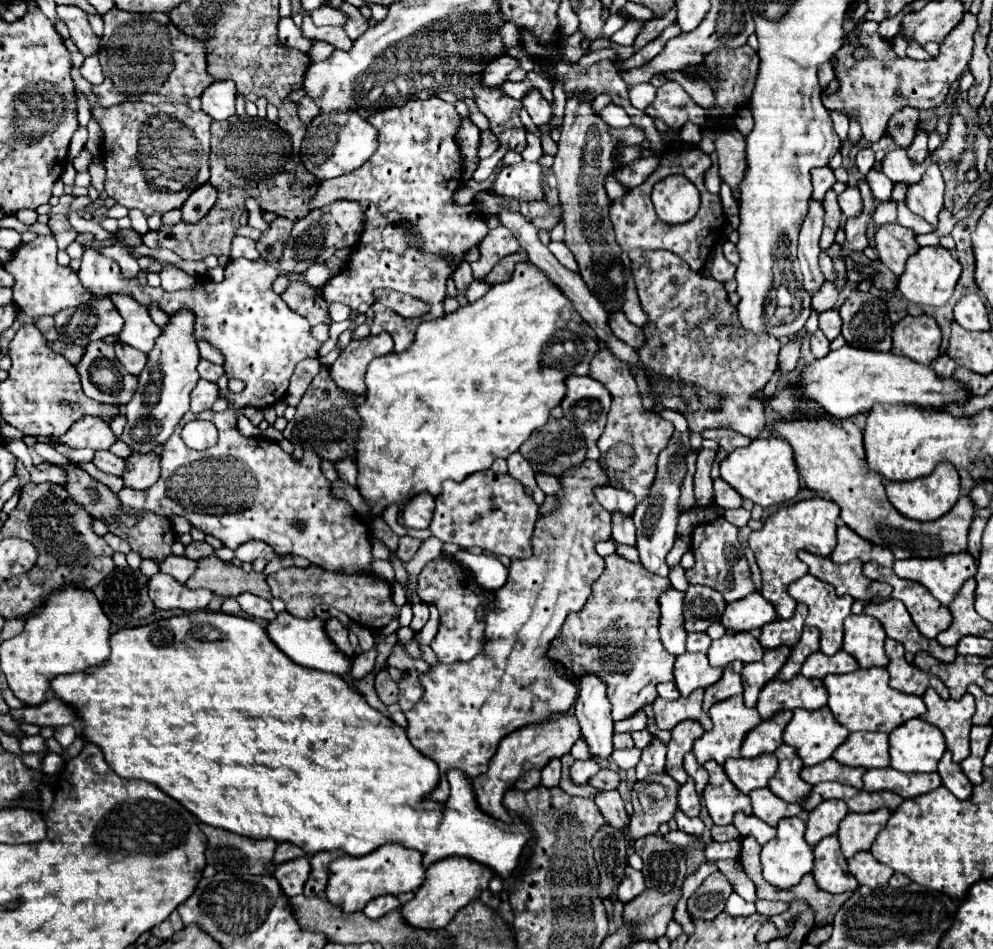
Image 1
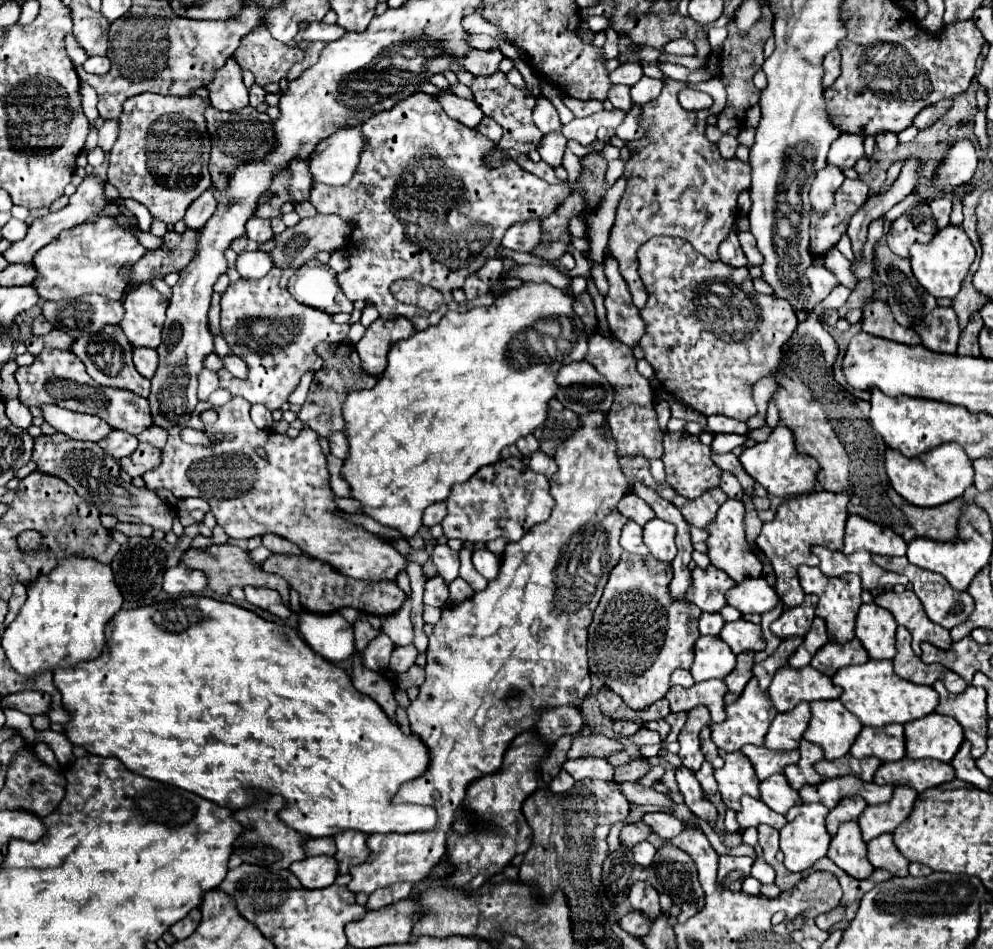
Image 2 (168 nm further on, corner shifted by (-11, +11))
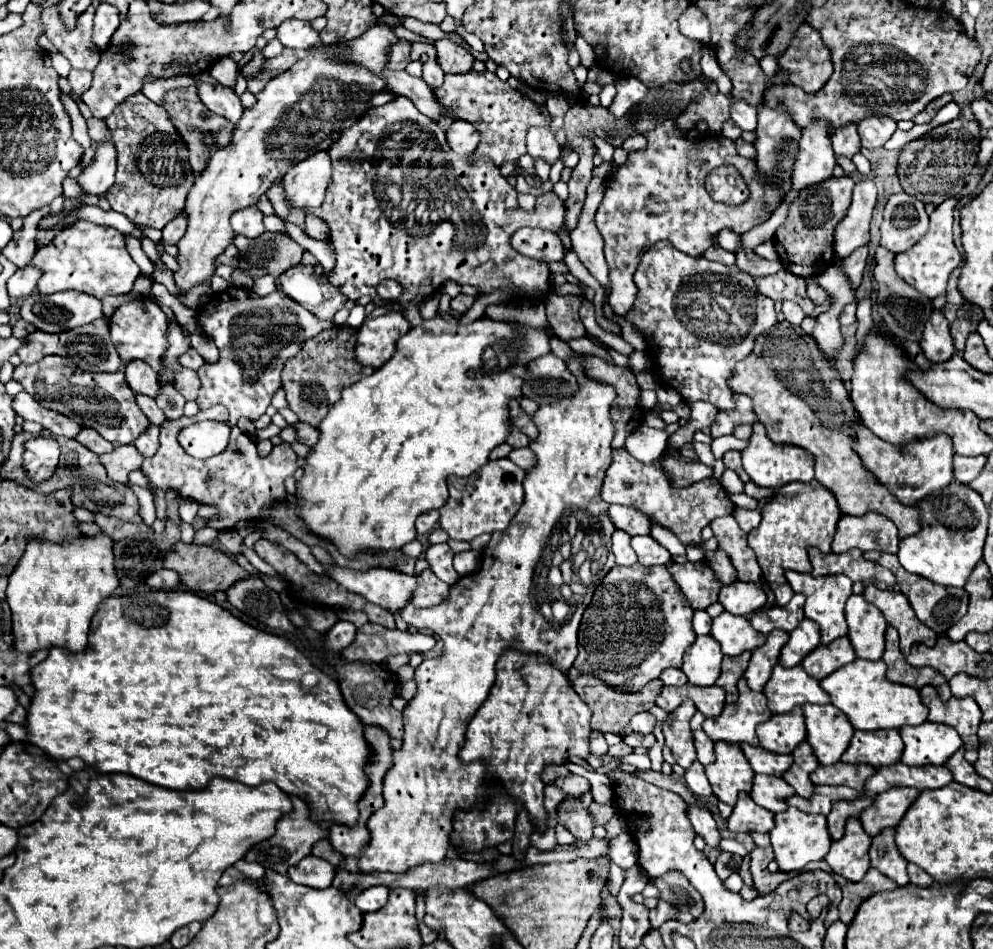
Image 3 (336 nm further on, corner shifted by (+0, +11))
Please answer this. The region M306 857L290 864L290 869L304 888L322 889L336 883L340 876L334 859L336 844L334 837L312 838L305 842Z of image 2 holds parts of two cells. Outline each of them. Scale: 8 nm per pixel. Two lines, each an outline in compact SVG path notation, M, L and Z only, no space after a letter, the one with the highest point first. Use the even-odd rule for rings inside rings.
M308 837L305 842L306 857L309 856L334 856L336 853L336 844L334 837L312 838Z
M309 856L290 864L290 869L304 888L322 889L336 883L340 876L334 856Z

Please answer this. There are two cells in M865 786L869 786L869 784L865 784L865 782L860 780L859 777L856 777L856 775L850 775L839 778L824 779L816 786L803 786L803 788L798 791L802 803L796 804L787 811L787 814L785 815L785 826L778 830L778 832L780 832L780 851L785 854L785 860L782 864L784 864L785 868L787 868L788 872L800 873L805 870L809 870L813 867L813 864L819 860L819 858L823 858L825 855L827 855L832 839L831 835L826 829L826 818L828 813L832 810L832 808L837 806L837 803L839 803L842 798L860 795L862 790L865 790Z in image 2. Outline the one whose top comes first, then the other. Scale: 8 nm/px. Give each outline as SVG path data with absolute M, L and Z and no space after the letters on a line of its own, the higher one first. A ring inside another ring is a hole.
M850 775L824 779L816 786L803 786L798 792L802 803L823 804L831 811L842 798L860 795L862 790L865 790L865 786L869 786L869 784L865 784L856 775Z
M819 803L796 804L785 815L786 823L780 832L780 851L785 854L784 864L788 872L803 872L813 867L813 864L827 855L831 844L831 835L826 829L826 818L830 812L826 806Z

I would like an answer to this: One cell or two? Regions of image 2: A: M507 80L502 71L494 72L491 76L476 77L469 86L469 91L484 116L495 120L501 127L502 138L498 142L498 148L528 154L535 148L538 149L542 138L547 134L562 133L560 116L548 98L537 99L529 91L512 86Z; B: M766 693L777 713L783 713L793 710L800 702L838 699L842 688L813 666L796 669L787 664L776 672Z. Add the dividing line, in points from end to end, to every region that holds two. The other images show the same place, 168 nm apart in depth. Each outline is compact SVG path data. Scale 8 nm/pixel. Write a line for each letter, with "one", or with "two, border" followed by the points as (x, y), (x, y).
A: two, border (538, 99), (532, 110), (531, 118), (543, 137)
B: one

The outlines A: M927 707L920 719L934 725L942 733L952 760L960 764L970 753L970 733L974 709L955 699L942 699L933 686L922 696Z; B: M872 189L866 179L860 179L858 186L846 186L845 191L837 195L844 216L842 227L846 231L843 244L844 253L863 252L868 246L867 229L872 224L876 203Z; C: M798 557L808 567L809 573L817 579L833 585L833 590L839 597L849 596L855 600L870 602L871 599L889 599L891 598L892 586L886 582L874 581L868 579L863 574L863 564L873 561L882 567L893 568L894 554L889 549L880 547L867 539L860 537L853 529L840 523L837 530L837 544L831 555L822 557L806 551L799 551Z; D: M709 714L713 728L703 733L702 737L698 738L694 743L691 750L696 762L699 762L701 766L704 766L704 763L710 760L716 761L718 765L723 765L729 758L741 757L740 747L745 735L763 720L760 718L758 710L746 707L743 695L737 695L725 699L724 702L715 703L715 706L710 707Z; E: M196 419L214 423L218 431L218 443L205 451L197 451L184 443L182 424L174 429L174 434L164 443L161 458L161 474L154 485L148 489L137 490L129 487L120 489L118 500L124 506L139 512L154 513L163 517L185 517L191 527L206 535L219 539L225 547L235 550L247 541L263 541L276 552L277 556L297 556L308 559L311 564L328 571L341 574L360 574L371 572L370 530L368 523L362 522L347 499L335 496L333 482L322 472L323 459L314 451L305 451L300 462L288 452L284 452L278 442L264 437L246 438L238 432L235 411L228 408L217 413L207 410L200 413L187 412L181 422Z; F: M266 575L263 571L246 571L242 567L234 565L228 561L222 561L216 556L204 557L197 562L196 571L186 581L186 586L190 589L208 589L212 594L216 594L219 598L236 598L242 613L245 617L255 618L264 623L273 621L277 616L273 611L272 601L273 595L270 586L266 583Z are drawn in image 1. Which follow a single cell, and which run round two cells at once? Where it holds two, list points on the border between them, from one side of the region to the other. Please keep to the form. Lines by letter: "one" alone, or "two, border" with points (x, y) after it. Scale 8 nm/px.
A: one
B: two, border (857, 187), (861, 199), (861, 208), (854, 216), (844, 218)
C: two, border (829, 556), (833, 562), (841, 563), (852, 559), (859, 559), (863, 563)
D: one
E: one
F: two, border (235, 597), (247, 591), (265, 598), (269, 602)

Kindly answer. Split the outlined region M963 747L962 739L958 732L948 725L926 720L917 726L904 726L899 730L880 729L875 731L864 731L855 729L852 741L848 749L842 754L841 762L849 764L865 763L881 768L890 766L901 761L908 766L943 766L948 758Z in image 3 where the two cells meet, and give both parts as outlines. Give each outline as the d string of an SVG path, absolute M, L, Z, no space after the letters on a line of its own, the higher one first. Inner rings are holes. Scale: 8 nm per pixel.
M929 720L917 726L904 726L899 733L904 744L901 762L908 766L943 766L956 750L963 747L954 728Z
M855 729L848 749L841 756L841 762L853 765L865 763L877 769L901 761L903 748L904 744L899 730Z

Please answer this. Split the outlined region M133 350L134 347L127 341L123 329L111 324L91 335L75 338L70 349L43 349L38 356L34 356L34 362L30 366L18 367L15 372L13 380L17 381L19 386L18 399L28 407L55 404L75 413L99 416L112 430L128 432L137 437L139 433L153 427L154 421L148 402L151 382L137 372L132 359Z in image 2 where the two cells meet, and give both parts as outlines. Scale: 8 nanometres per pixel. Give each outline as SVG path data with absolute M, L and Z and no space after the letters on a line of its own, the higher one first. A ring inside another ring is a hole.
M108 324L91 335L79 336L74 339L70 349L83 362L88 376L91 376L97 385L121 388L139 394L143 398L149 398L151 382L137 372L132 359L134 347L129 344L123 329L118 325Z
M43 349L34 356L30 366L18 367L13 380L17 381L18 399L24 406L55 404L75 413L92 414L99 416L112 430L128 432L135 437L154 426L148 399L125 389L97 385L71 349Z

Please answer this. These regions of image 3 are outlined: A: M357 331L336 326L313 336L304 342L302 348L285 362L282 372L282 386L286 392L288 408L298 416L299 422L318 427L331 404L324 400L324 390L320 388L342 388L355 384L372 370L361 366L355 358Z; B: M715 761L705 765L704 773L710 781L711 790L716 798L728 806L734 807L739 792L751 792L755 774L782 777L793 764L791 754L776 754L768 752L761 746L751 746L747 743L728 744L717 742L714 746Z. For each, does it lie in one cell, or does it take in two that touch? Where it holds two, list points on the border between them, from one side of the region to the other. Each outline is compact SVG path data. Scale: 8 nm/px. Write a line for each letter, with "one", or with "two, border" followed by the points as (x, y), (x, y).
A: one
B: two, border (740, 745), (740, 751), (755, 773)

